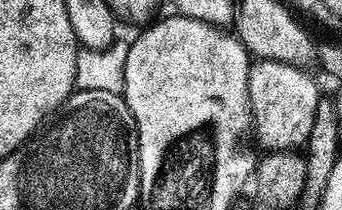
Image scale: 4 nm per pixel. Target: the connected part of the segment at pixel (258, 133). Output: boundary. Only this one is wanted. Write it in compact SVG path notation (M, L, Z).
M256 59L251 64L251 69L247 75L247 93L251 103L253 136L260 149L262 149L261 147L267 148L263 150L268 153L290 152L302 149L306 145L309 130L313 130L313 118L317 114L317 106L321 99L319 88L315 85L315 80L309 73L310 71L276 60Z

